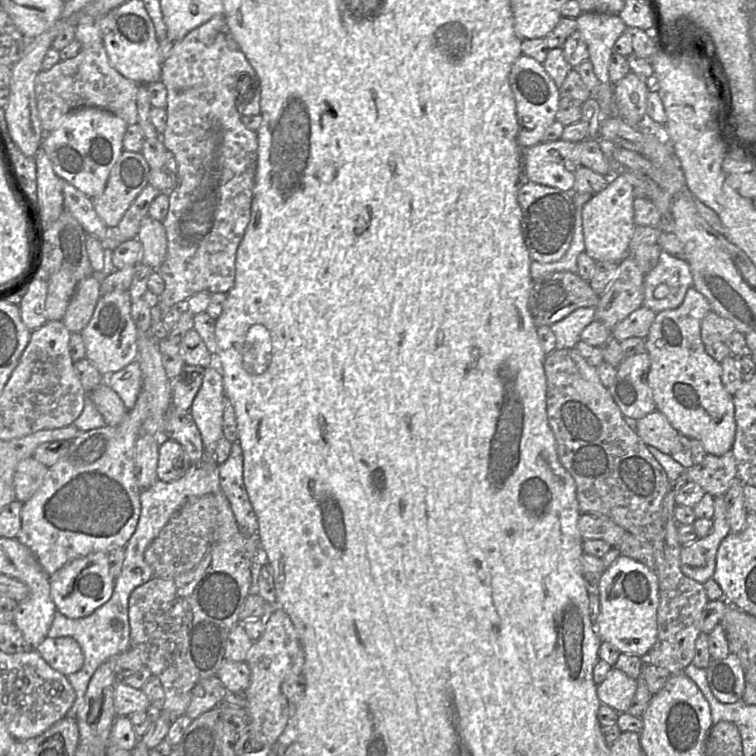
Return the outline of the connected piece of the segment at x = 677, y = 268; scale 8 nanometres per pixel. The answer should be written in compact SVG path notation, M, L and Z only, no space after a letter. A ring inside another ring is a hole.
M662 251L656 266L645 275L642 306L656 314L676 309L684 301L690 287L693 287L693 277L688 262ZM660 284L667 284L673 289L673 293L666 298L657 299L654 292Z

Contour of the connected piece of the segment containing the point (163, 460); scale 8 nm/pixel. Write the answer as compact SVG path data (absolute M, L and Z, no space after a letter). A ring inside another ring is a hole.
M161 438L157 476L163 482L181 478L191 466L184 447L177 441Z

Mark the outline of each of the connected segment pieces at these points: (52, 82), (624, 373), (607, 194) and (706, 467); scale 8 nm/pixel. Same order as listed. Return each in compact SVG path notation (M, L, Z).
M103 43L81 49L71 59L58 62L35 79L37 110L44 132L58 127L70 112L82 107L96 107L122 118L128 125L137 124L138 84L115 70Z
M649 353L625 357L617 367L613 383L607 387L626 418L638 420L657 410L647 382Z
M625 171L610 178L609 184L602 191L594 194L582 206L581 218L584 234L585 251L595 261L620 262L630 255L629 243L635 231L634 197L636 175L640 172Z
M732 450L720 456L707 454L700 463L685 468L684 473L707 494L724 495L736 478L736 459Z

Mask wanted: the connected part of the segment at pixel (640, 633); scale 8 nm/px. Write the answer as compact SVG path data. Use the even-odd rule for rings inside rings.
M620 555L602 574L599 584L600 612L594 622L602 641L612 644L620 653L645 656L657 639L657 609L659 606L659 585L655 572L645 564Z

